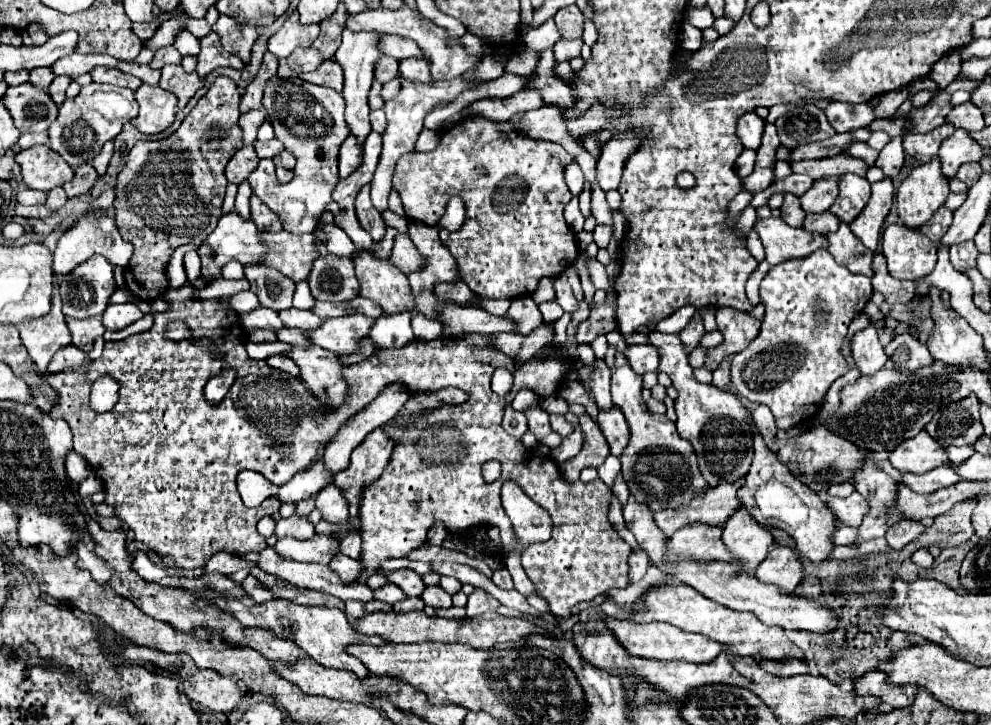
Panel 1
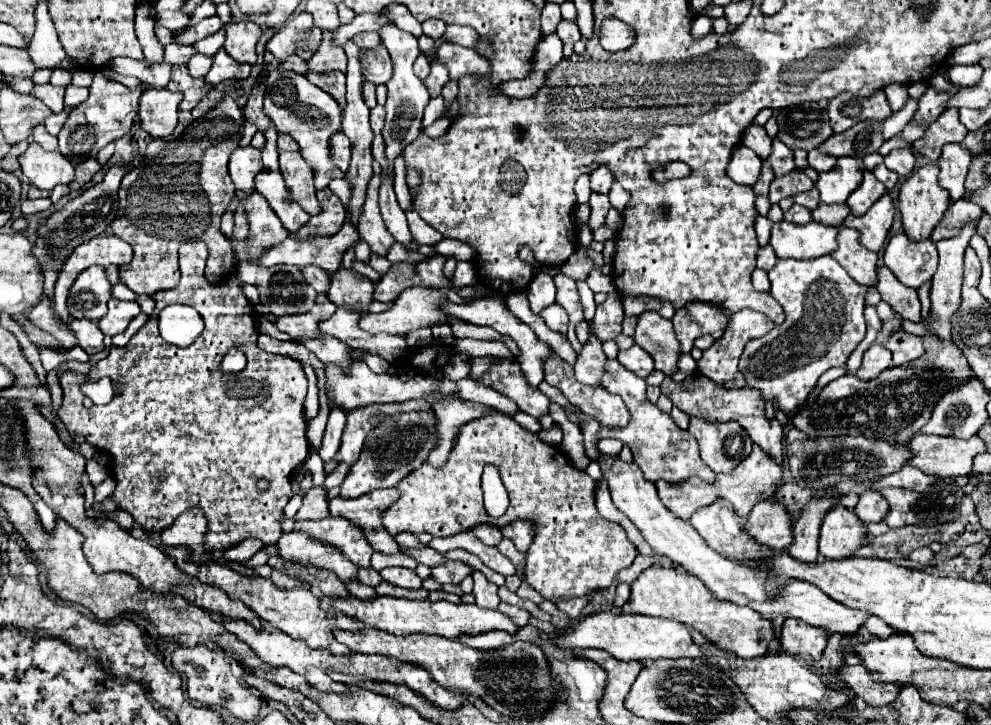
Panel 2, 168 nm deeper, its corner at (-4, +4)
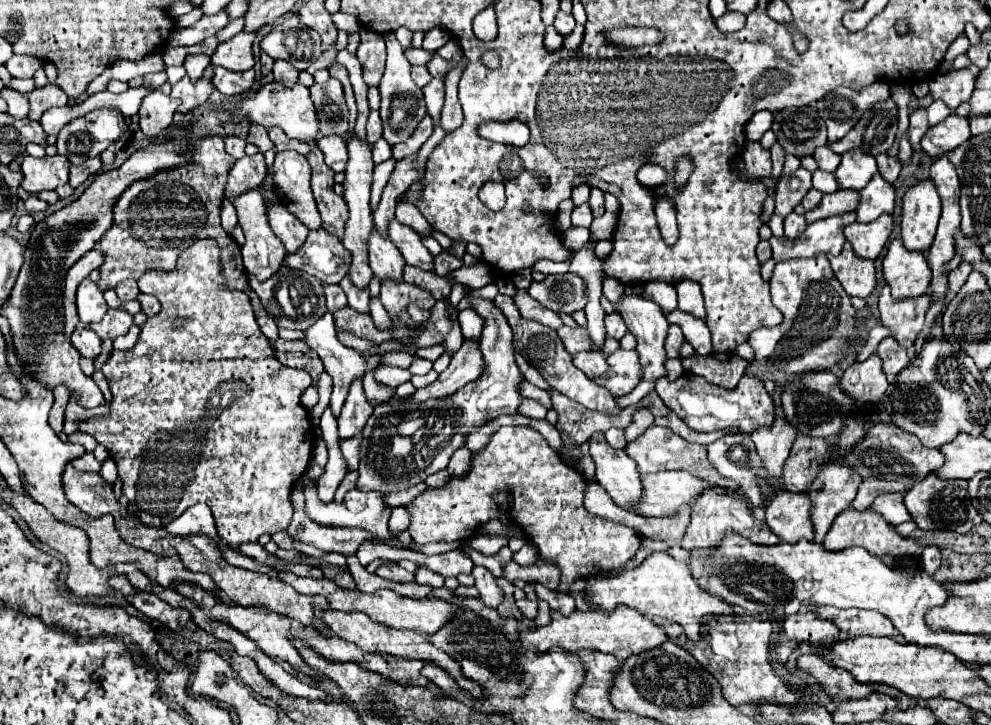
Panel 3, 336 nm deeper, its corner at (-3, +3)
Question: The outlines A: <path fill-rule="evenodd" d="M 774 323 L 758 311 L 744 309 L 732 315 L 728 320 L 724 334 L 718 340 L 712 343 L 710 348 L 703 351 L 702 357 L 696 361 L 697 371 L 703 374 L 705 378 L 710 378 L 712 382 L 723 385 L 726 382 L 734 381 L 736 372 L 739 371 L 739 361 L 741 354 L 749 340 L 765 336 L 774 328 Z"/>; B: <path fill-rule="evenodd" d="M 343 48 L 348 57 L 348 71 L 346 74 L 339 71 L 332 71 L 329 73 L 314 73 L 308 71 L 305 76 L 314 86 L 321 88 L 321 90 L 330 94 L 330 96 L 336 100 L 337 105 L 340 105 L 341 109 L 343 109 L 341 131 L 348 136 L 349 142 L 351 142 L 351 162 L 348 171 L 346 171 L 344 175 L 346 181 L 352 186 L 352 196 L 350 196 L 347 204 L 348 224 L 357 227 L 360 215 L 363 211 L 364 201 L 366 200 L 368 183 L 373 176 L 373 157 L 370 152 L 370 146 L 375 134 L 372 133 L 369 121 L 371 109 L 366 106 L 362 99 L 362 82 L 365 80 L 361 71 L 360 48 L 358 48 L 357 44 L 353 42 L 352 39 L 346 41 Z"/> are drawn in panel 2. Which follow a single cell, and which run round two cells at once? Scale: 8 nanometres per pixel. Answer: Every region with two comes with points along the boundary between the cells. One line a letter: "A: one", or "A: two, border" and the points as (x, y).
A: one
B: two, border (345, 74), (346, 91), (344, 97), (346, 104), (344, 109)

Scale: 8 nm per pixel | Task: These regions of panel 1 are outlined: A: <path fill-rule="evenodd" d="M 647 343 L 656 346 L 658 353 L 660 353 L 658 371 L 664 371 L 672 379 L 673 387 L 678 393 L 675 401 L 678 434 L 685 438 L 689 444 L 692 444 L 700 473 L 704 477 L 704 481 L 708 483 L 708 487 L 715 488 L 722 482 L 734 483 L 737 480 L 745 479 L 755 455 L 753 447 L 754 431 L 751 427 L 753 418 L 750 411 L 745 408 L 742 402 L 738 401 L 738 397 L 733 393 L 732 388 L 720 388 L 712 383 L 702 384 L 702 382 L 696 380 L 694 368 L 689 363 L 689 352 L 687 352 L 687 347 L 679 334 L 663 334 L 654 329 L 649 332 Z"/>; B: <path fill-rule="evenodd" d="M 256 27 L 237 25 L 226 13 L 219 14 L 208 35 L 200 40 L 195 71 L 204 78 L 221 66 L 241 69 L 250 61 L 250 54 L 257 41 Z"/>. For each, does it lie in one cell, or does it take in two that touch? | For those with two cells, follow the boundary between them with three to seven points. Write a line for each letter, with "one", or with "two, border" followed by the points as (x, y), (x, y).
A: one
B: two, border (211, 31), (213, 30), (217, 34), (220, 44), (227, 51), (233, 53), (244, 65)

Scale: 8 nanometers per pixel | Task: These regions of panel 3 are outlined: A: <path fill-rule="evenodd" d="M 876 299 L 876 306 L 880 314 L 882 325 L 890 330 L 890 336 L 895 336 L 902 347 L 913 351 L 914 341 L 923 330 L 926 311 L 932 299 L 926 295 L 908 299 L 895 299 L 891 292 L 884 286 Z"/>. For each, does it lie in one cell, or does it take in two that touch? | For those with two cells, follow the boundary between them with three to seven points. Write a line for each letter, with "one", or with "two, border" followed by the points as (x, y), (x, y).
A: one

